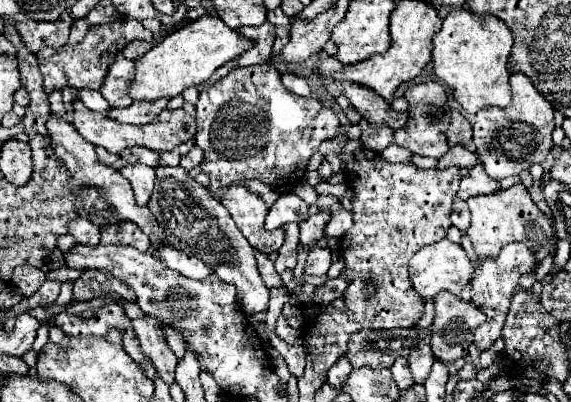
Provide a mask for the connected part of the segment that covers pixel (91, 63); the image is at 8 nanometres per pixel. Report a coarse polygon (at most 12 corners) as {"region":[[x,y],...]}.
{"region":[[138,20],[92,26],[38,60],[46,94],[100,90],[108,66],[152,32]]}

